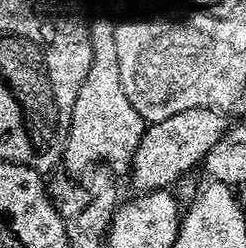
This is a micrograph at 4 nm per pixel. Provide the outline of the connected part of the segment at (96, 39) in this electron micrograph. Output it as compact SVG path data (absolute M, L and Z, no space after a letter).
M99 17L90 22L90 27L93 63L89 63L89 75L85 75L85 83L81 83L81 91L77 91L77 103L73 103L71 130L61 161L72 169L72 174L83 173L102 161L112 165L117 172L126 174L137 151L137 143L141 143L145 122L137 107L129 103L129 95L125 95L125 87L121 84L116 22Z

